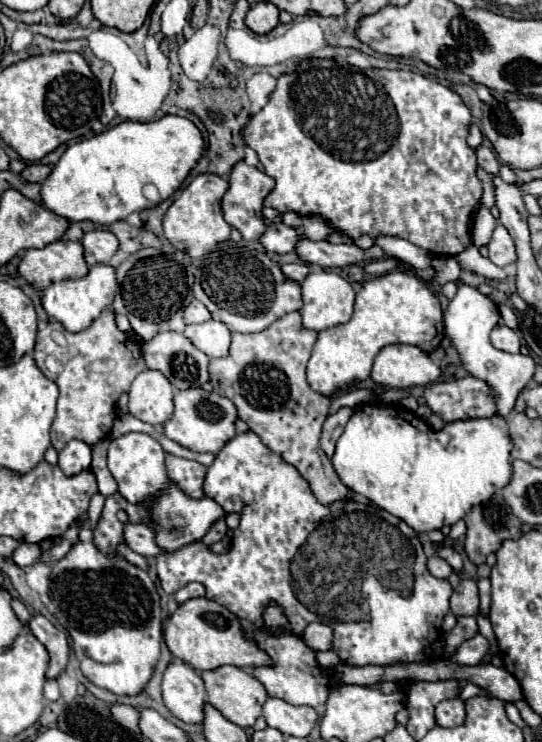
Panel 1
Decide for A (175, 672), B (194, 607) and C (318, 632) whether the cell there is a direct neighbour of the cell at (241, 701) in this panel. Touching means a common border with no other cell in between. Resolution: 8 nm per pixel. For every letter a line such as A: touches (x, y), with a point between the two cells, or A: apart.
A: touches (203, 685)
B: touches (226, 665)
C: apart

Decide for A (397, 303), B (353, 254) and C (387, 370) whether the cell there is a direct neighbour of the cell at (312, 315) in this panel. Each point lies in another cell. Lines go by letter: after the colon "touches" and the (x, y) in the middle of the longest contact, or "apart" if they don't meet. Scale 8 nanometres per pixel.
A: touches (346, 321)
B: touches (323, 268)
C: apart

